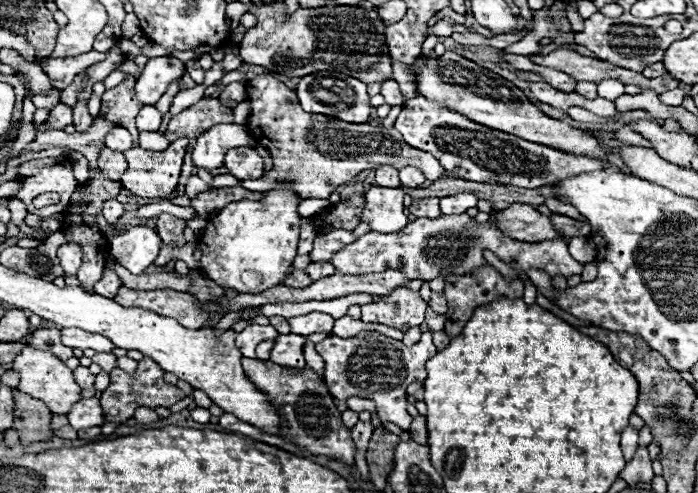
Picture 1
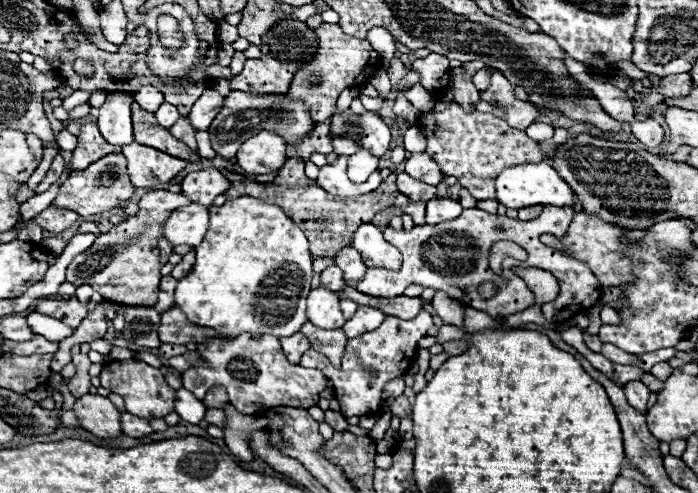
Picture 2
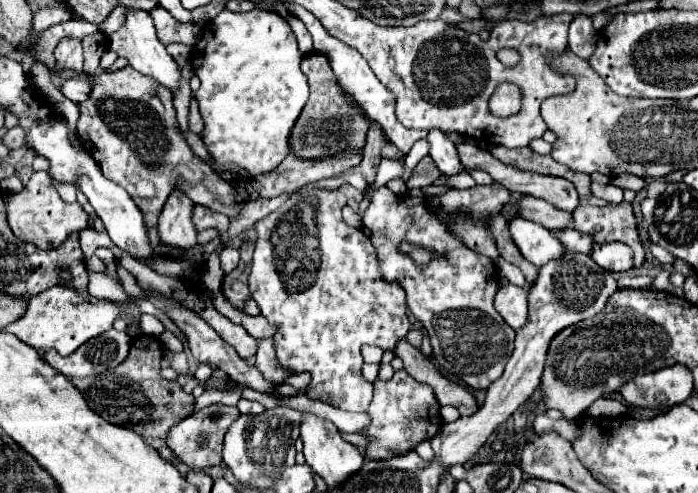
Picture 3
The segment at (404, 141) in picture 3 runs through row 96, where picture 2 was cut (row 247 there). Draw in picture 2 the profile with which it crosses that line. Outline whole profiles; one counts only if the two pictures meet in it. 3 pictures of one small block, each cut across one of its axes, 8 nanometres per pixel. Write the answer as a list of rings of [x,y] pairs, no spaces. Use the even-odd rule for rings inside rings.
[[[362,224],[352,238],[352,244],[356,250],[362,252],[364,260],[372,268],[390,268],[390,270],[400,270],[402,256],[400,252],[388,244],[382,236],[382,232],[372,226],[372,224]]]

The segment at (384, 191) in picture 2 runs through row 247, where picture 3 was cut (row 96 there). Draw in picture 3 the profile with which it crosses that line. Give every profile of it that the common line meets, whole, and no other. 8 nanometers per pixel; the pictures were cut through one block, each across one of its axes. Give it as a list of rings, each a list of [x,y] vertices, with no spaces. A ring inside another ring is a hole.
[[[310,52],[302,58],[302,72],[308,80],[312,80],[312,94],[290,132],[290,154],[296,158],[312,160],[336,156],[340,152],[362,152],[366,144],[368,120],[346,100],[340,86],[336,84],[336,78],[332,76],[328,60],[324,60],[324,56],[318,52]]]

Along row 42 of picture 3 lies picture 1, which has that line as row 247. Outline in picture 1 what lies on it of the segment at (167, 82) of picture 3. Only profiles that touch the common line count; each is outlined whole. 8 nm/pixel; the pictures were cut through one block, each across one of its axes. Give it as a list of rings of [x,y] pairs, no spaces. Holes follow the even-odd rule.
[[[134,226],[110,238],[110,254],[132,274],[142,274],[160,254],[160,246],[160,236],[148,226]]]

